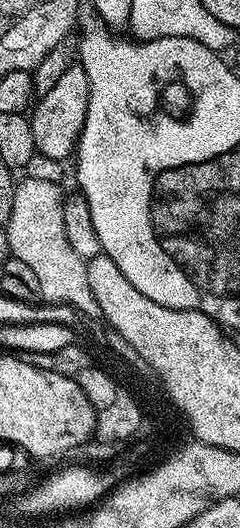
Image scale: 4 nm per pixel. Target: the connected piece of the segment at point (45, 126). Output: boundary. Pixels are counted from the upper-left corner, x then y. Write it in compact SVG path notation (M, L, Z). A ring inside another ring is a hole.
M74 61L55 81L54 87L47 89L32 104L29 124L31 133L35 136L35 149L40 158L65 159L74 154L77 150L77 142L83 133L83 125L87 121L87 101L89 100L89 78L80 65Z

